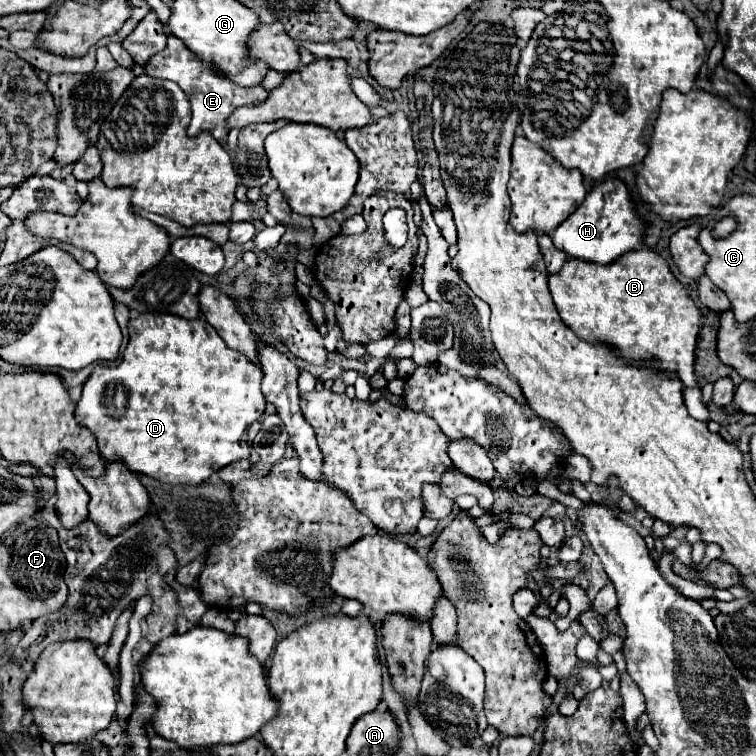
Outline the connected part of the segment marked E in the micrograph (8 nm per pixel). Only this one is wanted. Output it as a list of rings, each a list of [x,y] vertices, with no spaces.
[[[169,35],[167,49],[163,49],[159,55],[155,55],[147,63],[147,73],[153,77],[175,81],[185,91],[187,99],[191,101],[191,113],[193,113],[193,119],[187,127],[187,135],[199,135],[201,131],[215,131],[219,127],[227,129],[227,119],[237,107],[249,105],[249,103],[261,103],[269,95],[263,85],[241,87],[241,85],[233,83],[231,79],[227,79],[225,75],[221,75],[219,71],[211,69],[207,63],[203,63],[199,57],[195,57],[195,53],[189,51],[185,47],[185,43],[175,35]]]

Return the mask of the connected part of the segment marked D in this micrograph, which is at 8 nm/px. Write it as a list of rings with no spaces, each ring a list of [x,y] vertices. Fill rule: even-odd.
[[[143,313],[137,319],[129,321],[129,345],[121,357],[121,361],[117,365],[97,365],[91,373],[91,377],[87,379],[87,383],[83,385],[83,395],[77,403],[77,419],[81,425],[89,427],[93,431],[93,435],[97,437],[99,443],[99,451],[103,455],[103,459],[113,461],[119,459],[123,461],[133,473],[143,473],[149,477],[155,477],[163,483],[171,483],[171,485],[179,485],[179,483],[191,483],[197,485],[205,479],[209,479],[211,473],[219,471],[221,467],[239,461],[239,459],[247,459],[249,457],[249,441],[247,441],[247,429],[251,427],[251,423],[255,423],[263,409],[265,409],[265,399],[261,393],[261,381],[263,381],[263,371],[257,363],[249,361],[245,355],[241,355],[239,351],[227,347],[227,343],[219,337],[219,333],[203,319],[183,319],[179,315],[171,315],[171,313]],[[117,385],[121,385],[127,393],[127,403],[125,407],[115,407],[113,399],[115,399],[115,389]],[[119,435],[131,435],[129,441],[115,441]]]

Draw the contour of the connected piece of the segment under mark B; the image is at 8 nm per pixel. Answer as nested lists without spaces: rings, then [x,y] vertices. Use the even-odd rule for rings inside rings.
[[[641,247],[621,255],[607,265],[569,257],[561,271],[549,275],[549,289],[561,319],[571,325],[583,339],[599,339],[611,343],[627,359],[635,361],[655,357],[659,361],[659,369],[679,375],[687,387],[699,387],[695,377],[695,349],[699,331],[703,327],[703,313],[689,297],[687,289],[675,279],[669,263],[659,253],[651,251],[649,247]]]

